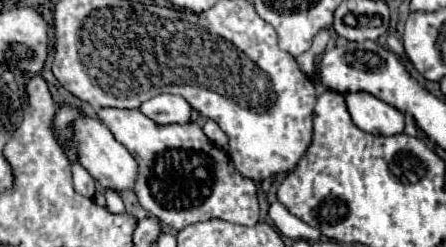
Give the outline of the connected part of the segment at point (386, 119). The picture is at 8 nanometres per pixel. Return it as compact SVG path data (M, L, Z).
M343 93L347 111L353 123L373 135L397 135L403 133L405 115L371 93Z

